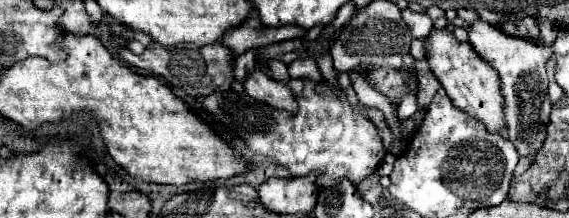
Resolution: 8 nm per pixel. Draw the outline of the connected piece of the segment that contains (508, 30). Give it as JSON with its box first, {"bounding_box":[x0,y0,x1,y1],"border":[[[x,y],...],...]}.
{"bounding_box":[500,18,538,40],"border":[[[524,18],[520,20],[518,24],[510,24],[510,22],[504,22],[500,24],[500,30],[504,34],[510,34],[510,36],[524,36],[524,38],[530,38],[530,40],[536,40],[538,38],[538,24],[534,18]]]}

